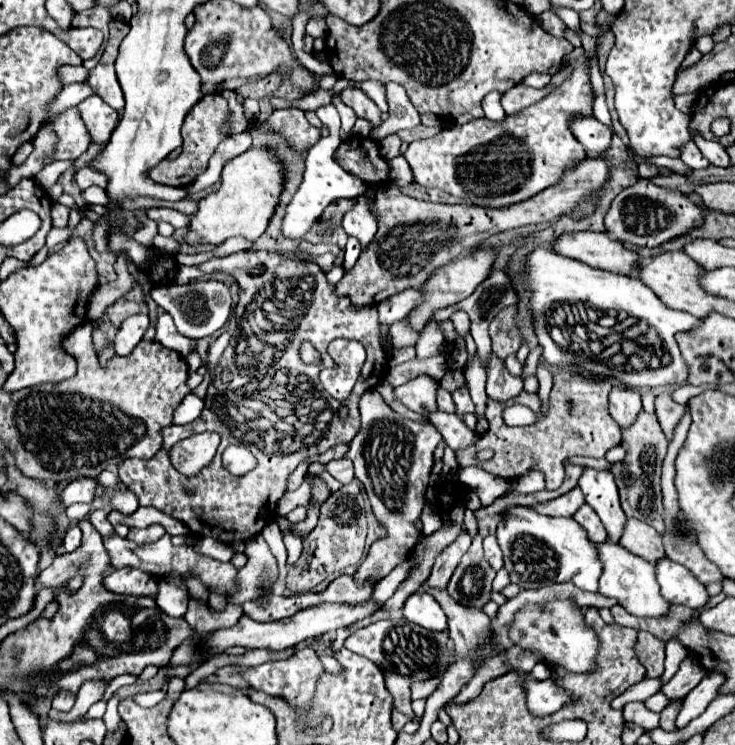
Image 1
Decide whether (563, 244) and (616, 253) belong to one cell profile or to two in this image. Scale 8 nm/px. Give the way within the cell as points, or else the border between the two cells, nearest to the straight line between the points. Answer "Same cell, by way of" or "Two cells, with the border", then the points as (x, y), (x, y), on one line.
Same cell, by way of (591, 246)

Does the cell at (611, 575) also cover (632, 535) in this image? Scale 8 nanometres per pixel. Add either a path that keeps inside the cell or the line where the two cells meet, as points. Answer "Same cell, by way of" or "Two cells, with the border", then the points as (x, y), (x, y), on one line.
Two cells, with the border (619, 542), (621, 547), (625, 547), (633, 555), (638, 555), (645, 559), (645, 561), (653, 564)

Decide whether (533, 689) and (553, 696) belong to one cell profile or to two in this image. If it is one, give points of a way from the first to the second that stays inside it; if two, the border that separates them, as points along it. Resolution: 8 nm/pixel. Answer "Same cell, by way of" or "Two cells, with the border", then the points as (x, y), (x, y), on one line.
Same cell, by way of (543, 690)

